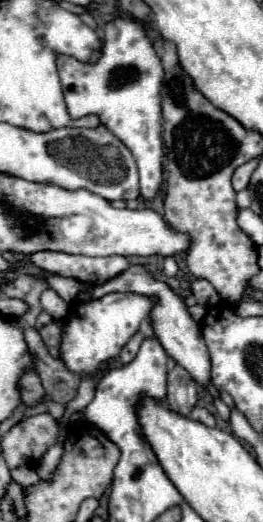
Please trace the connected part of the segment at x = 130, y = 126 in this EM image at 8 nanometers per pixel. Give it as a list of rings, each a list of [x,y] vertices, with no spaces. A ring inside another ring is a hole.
[[[116,18],[106,24],[102,54],[96,62],[58,56],[58,74],[72,120],[94,114],[134,154],[140,172],[140,194],[154,198],[162,184],[162,64],[138,20]]]

